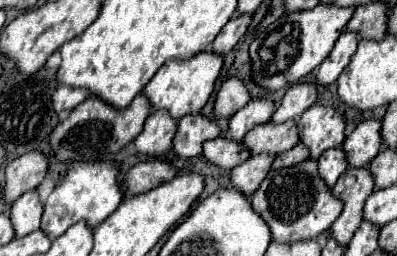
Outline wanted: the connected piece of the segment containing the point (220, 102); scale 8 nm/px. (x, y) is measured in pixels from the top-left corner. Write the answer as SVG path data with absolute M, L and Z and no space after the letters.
M228 78L222 84L220 92L216 94L214 114L230 118L240 108L244 108L248 102L250 102L250 94L248 94L248 88L244 86L244 82L240 78Z

